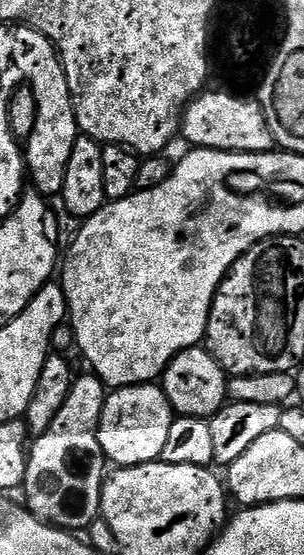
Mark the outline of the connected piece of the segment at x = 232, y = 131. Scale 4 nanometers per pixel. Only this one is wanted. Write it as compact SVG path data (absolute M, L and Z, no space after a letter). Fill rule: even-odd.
M203 91L194 97L184 109L180 121L181 139L186 139L190 146L210 148L222 152L273 152L276 145L274 135L266 121L266 115L257 99L241 100L230 92Z

